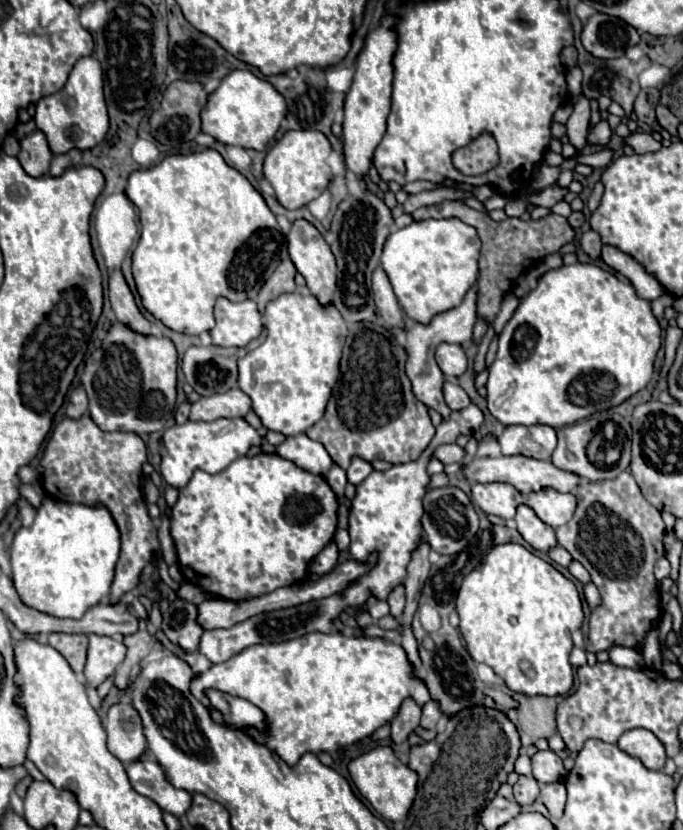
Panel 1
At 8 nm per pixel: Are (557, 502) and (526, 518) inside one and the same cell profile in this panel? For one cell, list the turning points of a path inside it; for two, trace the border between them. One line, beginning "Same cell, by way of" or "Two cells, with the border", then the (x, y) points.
Two cells, with the border (523, 504), (533, 509), (540, 521), (553, 527), (555, 530)

